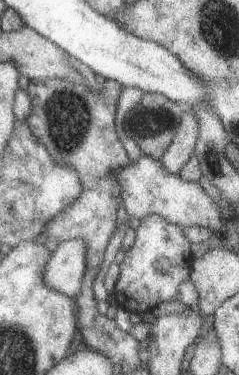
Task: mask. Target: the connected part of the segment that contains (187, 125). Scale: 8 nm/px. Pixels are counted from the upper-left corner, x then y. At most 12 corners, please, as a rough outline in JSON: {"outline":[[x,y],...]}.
{"outline":[[193,109],[179,120],[159,162],[176,174],[193,155],[198,123]]}

